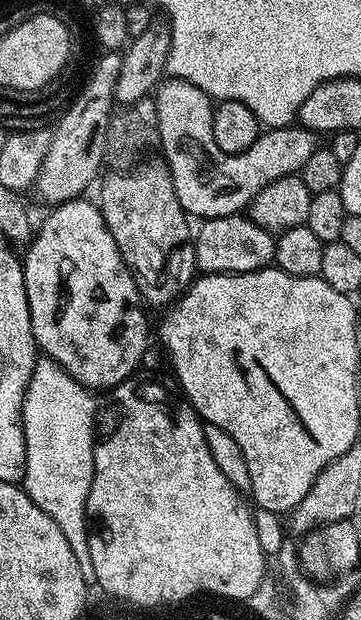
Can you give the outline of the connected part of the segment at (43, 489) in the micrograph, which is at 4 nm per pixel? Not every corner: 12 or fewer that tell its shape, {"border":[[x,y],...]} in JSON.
{"border":[[26,413],[25,494],[96,586],[89,413]]}

